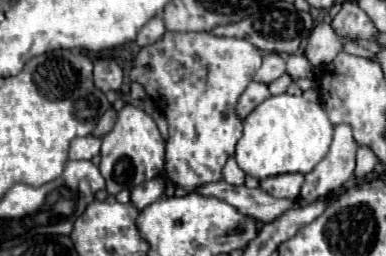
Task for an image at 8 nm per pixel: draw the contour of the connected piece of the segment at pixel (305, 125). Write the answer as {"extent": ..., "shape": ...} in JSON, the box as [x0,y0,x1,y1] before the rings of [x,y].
{"extent":[235,94,333,180],"shape":[[[279,94],[261,102],[243,122],[243,136],[237,144],[235,160],[239,168],[265,180],[287,172],[311,172],[327,154],[333,140],[333,124],[319,102],[307,102],[303,96]]]}

